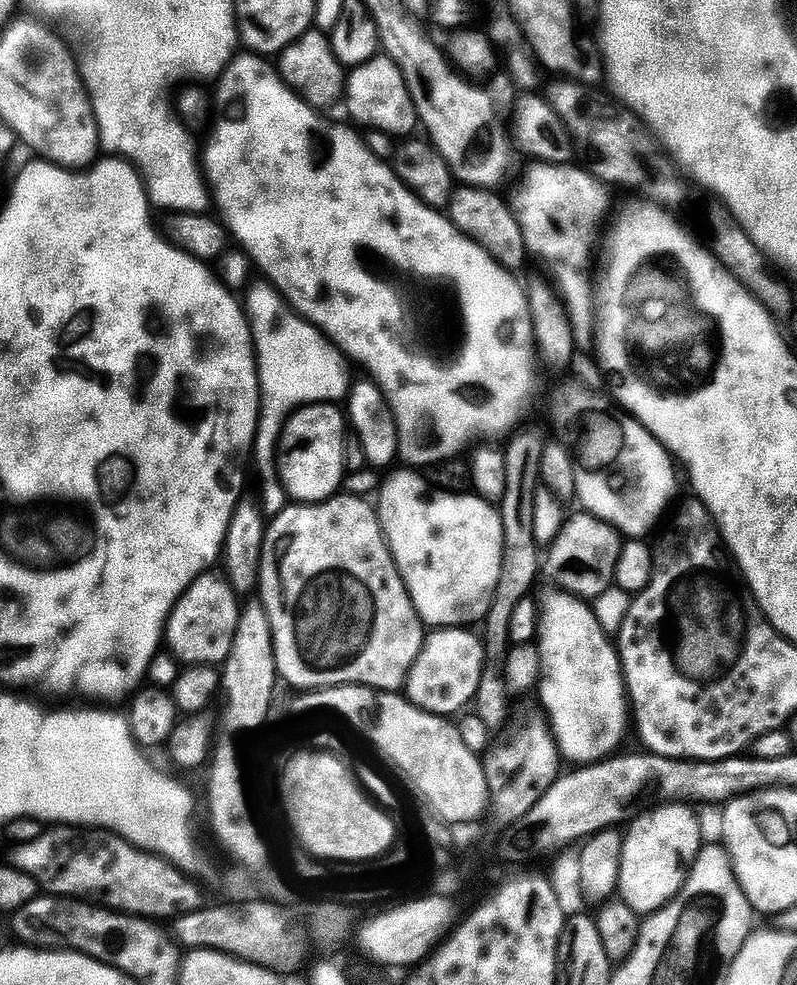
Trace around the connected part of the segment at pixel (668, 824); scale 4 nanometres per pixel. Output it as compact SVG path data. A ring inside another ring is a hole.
M660 802L657 808L638 817L628 832L623 833L618 896L637 917L651 916L659 908L664 908L683 888L686 869L706 840L692 808L695 807L684 802Z

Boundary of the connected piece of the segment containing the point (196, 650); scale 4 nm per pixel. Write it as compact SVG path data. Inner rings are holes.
M223 575L199 576L176 603L166 629L166 648L184 666L220 666L231 653L238 630L241 601Z

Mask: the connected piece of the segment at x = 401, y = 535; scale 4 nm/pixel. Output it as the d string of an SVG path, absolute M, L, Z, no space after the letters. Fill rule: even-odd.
M404 466L399 470L401 472L389 471L380 488L378 515L388 548L402 574L416 613L432 630L479 625L491 609L503 566L502 518L497 505L483 496L437 490L411 467Z

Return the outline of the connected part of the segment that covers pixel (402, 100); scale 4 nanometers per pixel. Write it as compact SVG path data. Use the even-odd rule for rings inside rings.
M377 54L370 62L351 69L346 76L343 99L346 104L348 100L351 123L361 129L387 132L393 138L408 138L415 133L412 131L417 131L416 111L410 90L406 90L406 78L402 78L402 70L389 56Z

